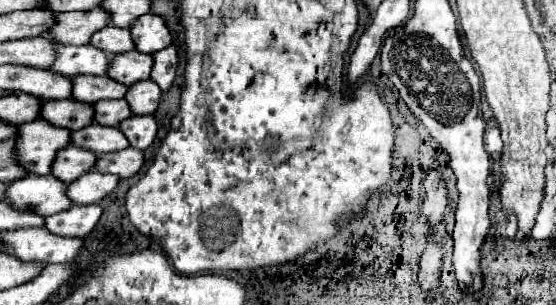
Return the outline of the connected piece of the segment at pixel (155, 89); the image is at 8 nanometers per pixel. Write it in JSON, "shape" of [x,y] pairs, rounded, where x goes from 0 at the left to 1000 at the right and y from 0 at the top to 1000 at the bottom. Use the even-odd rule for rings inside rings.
{"shape":[[[272,256],[250,262],[232,282],[225,328],[232,334],[239,374],[275,374],[290,328],[290,289]]]}

